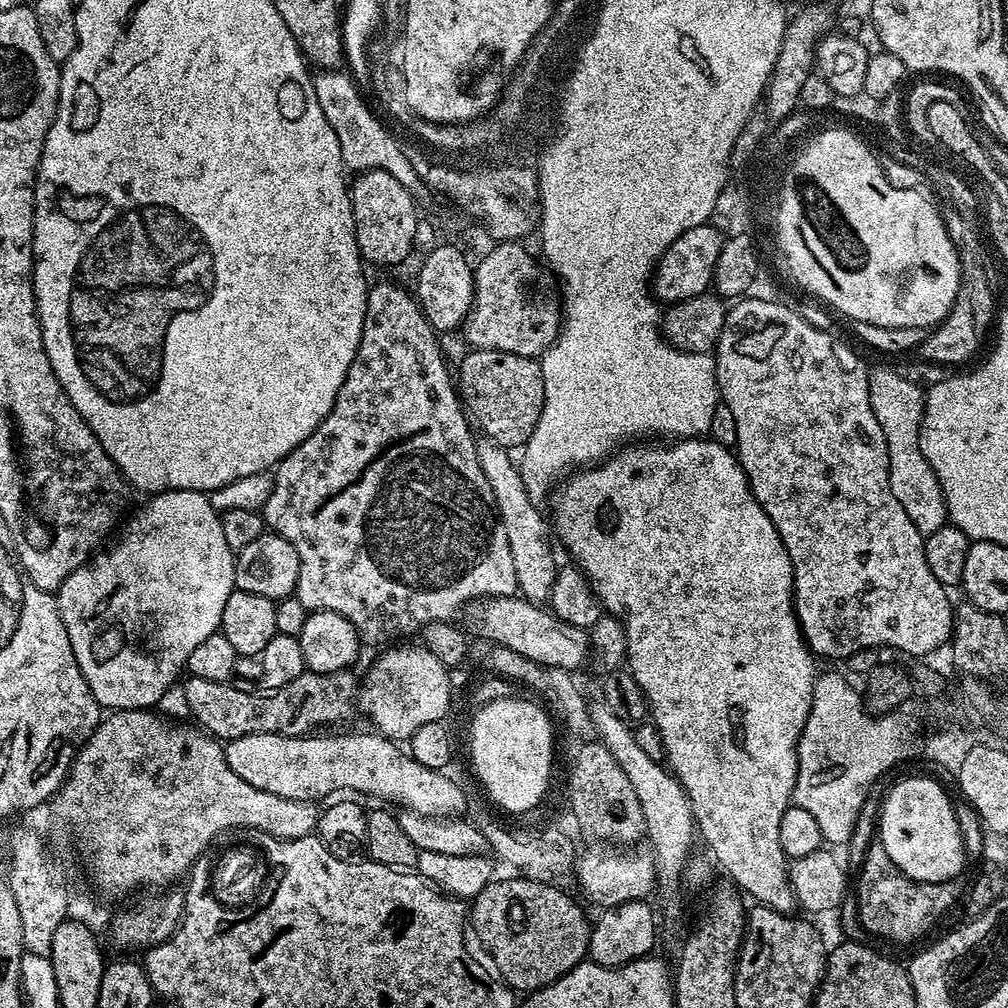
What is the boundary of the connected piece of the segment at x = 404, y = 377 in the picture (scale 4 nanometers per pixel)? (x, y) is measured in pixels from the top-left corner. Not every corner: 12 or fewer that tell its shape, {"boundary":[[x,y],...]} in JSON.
{"boundary":[[394,284],[274,469],[295,595],[388,646],[517,595],[437,333]]}

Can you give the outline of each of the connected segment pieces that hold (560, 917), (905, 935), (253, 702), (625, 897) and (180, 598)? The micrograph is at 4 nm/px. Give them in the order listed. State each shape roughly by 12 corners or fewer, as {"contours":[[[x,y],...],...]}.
{"contours":[[[496,878],[470,928],[517,993],[588,956],[590,920],[562,889]],[[878,842],[854,888],[865,933],[904,944],[932,928],[959,883],[912,880]],[[358,676],[286,686],[183,681],[191,719],[220,742],[306,736],[352,716]],[[592,846],[574,865],[581,890],[604,908],[657,887],[644,846]],[[161,492],[58,590],[101,706],[175,685],[236,588],[221,513]]]}

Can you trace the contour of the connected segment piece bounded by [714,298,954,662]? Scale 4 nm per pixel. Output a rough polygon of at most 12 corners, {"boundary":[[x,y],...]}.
{"boundary":[[776,300],[714,349],[817,657],[924,656],[954,600],[869,369]]}

